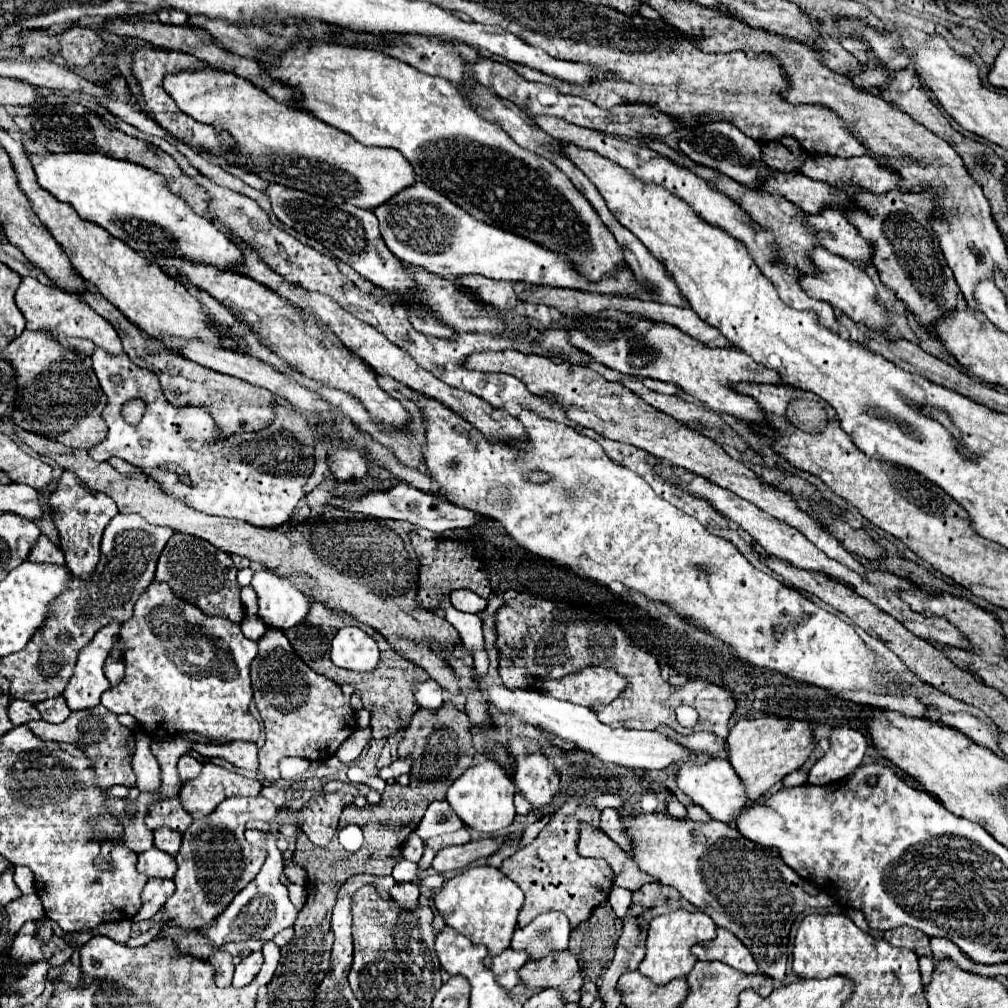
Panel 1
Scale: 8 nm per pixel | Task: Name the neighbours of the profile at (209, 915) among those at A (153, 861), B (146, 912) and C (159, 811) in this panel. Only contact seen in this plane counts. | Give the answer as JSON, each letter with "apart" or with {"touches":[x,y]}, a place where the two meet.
{"A":{"touches":[176,868]},"B":{"touches":[172,894]},"C":{"touches":[188,826]}}

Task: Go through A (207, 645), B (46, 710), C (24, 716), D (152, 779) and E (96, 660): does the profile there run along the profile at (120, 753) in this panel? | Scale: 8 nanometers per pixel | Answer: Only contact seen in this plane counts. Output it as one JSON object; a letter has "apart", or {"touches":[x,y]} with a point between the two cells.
{"A":{"touches":[108,709]},"B":{"touches":[56,722]},"C":{"touches":[33,719]},"D":{"touches":[131,759]},"E":{"touches":[85,709]}}

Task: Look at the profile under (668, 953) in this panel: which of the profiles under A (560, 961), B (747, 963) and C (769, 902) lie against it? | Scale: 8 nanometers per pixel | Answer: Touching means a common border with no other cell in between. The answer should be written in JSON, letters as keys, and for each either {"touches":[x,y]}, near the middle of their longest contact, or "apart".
{"A":"apart","B":{"touches":[700,942]},"C":{"touches":[708,915]}}

